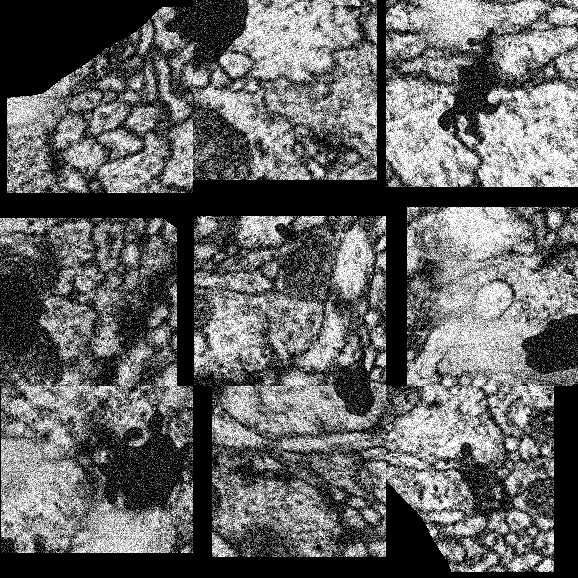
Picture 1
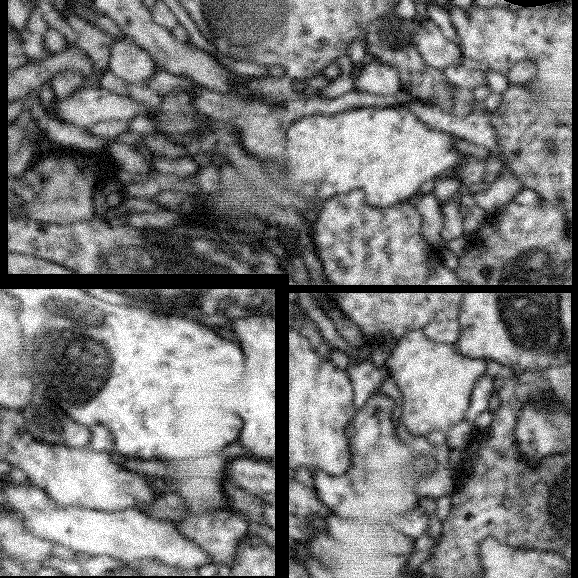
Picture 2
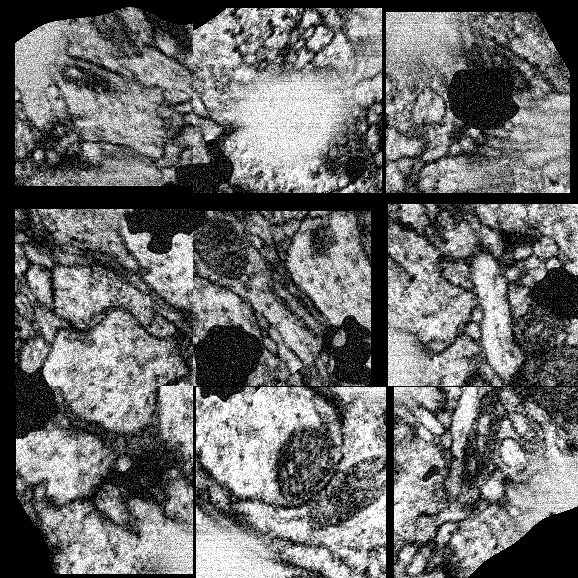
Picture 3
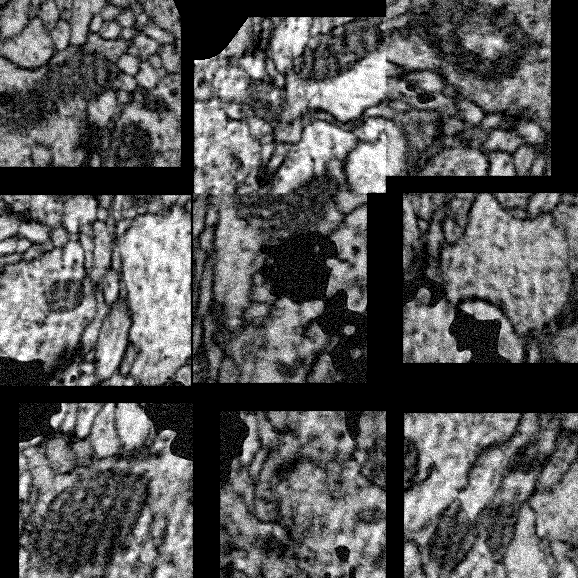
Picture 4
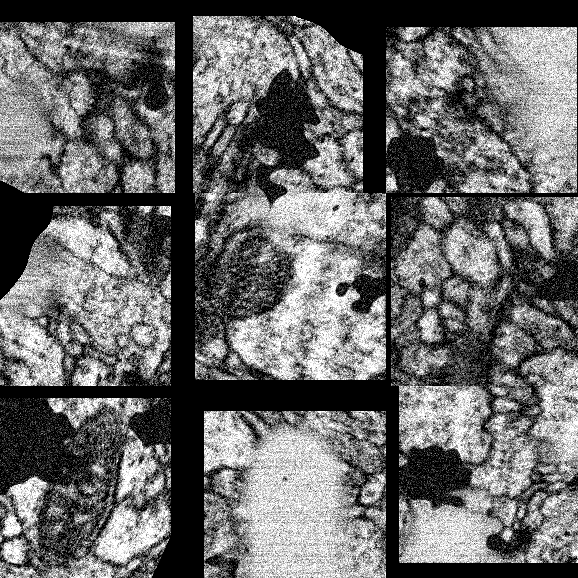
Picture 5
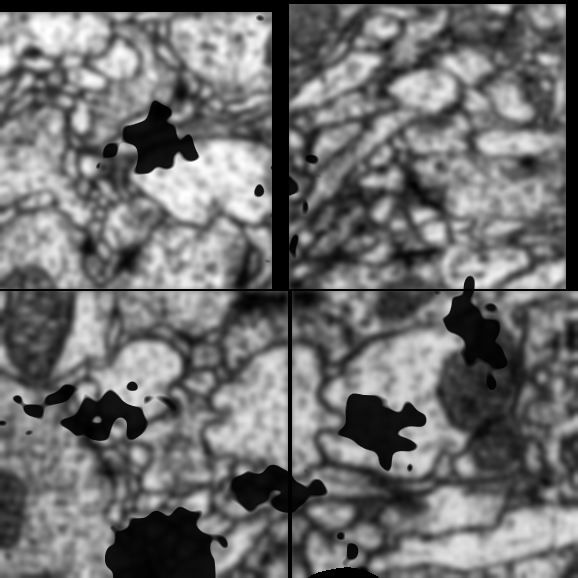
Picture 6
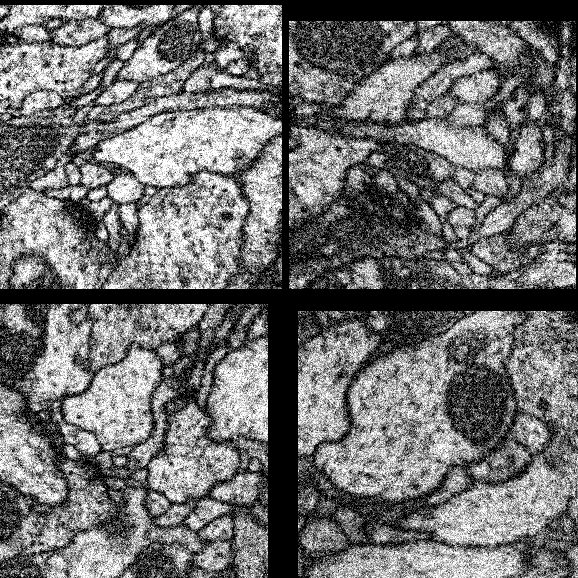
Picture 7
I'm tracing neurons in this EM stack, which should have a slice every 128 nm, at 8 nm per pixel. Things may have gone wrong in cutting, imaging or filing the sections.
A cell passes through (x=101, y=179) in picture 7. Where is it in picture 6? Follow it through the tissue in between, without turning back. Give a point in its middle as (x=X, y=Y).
(x=90, y=166)

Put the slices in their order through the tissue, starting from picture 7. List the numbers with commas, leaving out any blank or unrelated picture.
7, 2, 6, 5, 1, 4, 3

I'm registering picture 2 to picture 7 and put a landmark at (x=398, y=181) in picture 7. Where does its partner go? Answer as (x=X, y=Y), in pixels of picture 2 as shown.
(x=196, y=158)

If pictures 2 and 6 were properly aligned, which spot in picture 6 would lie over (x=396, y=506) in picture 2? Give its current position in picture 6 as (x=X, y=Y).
(x=166, y=480)

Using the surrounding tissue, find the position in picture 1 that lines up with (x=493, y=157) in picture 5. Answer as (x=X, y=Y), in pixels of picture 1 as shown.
(x=50, y=434)

